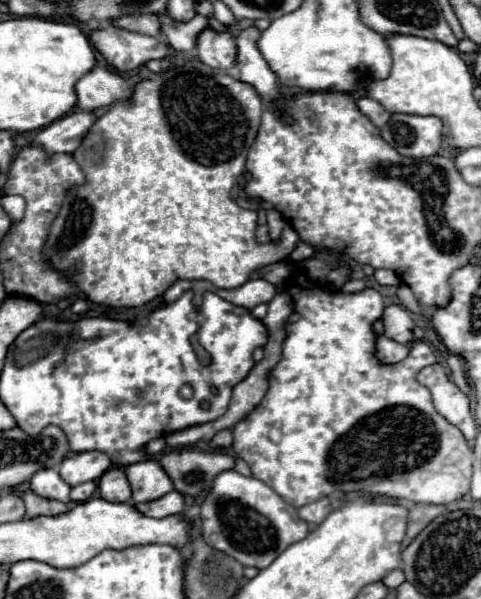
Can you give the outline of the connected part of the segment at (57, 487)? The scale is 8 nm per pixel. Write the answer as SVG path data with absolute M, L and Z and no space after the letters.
M42 469L34 473L28 489L34 491L34 495L42 495L42 499L58 499L62 503L70 501L70 487L60 479L56 469Z

